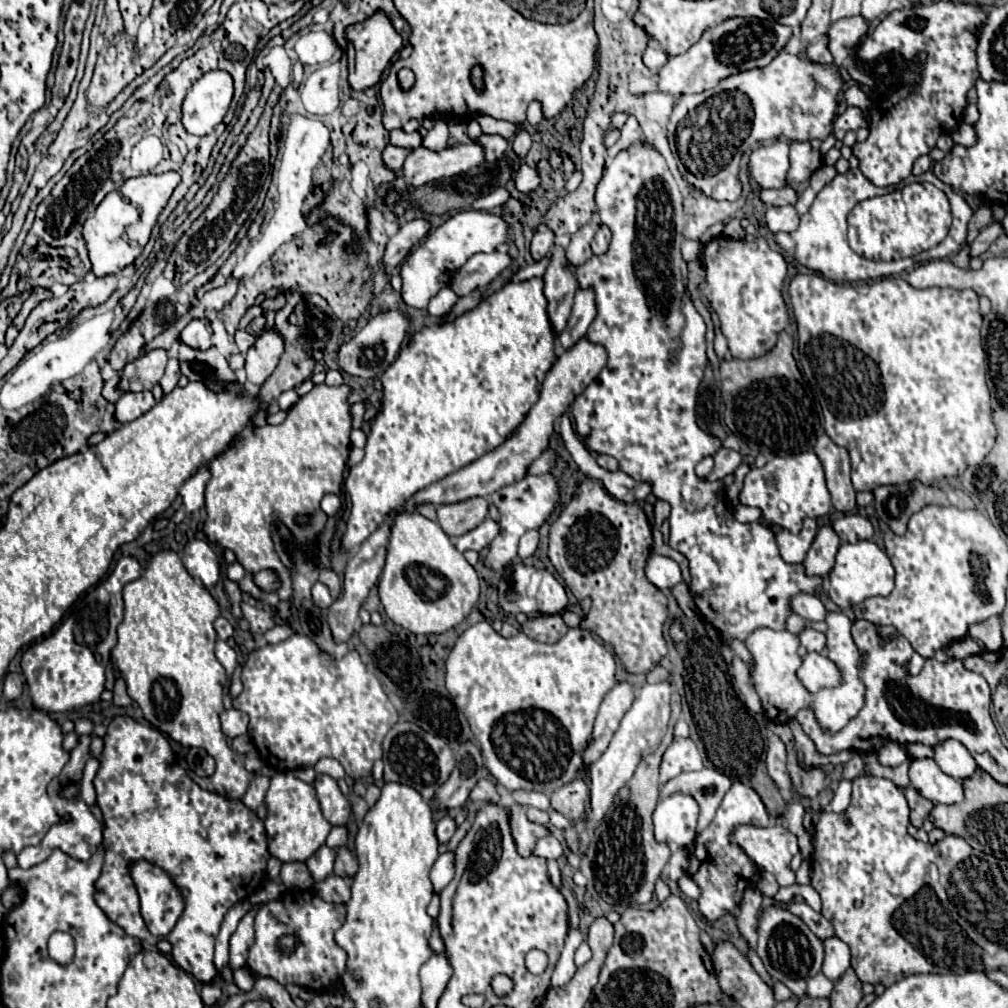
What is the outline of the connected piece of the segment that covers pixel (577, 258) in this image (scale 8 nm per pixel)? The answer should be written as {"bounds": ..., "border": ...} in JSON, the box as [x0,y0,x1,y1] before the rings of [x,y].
{"bounds":[567,223,599,267],"border":[[[589,223],[585,227],[581,227],[581,231],[577,231],[577,235],[571,237],[571,243],[567,245],[567,259],[573,267],[585,263],[593,253],[591,253],[591,241],[593,241],[593,235],[597,233],[597,227],[599,223]]]}

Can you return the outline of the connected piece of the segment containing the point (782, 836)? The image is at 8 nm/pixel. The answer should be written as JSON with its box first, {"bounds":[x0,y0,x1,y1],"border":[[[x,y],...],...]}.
{"bounds":[733,825,799,887],"border":[[[743,825],[733,833],[733,841],[755,861],[755,865],[759,869],[771,873],[781,887],[795,883],[795,871],[791,869],[789,863],[791,863],[793,855],[799,851],[799,845],[797,845],[797,837],[791,835],[785,827],[771,825],[771,827],[765,827],[765,829],[755,829],[751,825]]]}

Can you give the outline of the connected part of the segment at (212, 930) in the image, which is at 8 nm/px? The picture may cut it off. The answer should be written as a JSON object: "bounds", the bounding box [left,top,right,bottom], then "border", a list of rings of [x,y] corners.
{"bounds":[93,717,271,983],"border":[[[117,717],[111,721],[109,733],[105,737],[101,769],[97,771],[93,783],[97,791],[97,805],[105,819],[105,863],[103,873],[95,883],[97,905],[131,937],[141,941],[149,939],[151,933],[139,911],[139,897],[129,865],[135,861],[149,861],[165,869],[187,901],[187,913],[181,915],[175,929],[165,937],[173,947],[171,959],[195,979],[211,983],[211,979],[217,975],[213,963],[213,943],[219,933],[223,915],[231,905],[249,897],[265,879],[265,867],[271,855],[267,851],[263,821],[241,801],[225,799],[223,795],[205,791],[193,783],[189,775],[175,763],[167,737],[161,731],[149,731],[149,725],[141,725],[131,717]]]}

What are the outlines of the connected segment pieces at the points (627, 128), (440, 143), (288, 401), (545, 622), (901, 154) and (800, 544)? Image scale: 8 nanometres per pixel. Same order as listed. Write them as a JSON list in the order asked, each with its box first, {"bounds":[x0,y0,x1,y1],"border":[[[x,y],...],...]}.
[{"bounds":[607,117,643,157],"border":[[[629,117],[627,123],[623,125],[623,129],[621,129],[621,139],[613,147],[607,149],[607,154],[609,157],[613,157],[613,155],[617,155],[623,151],[625,147],[629,147],[633,143],[639,143],[641,139],[643,139],[643,133],[641,133],[641,127],[639,127],[637,119],[635,117]]]},{"bounds":[423,119,449,151],"border":[[[437,119],[435,127],[429,129],[427,137],[423,139],[423,147],[429,147],[431,151],[443,151],[447,147],[447,139],[449,139],[449,129],[447,123],[443,119]]]},{"bounds":[277,389,299,411],"border":[[[291,389],[291,391],[281,393],[281,397],[277,399],[277,403],[279,403],[279,407],[281,407],[283,411],[287,411],[287,409],[291,409],[291,407],[297,403],[297,399],[299,399],[299,395]]]},{"bounds":[521,614,568,643],"border":[[[560,614],[538,615],[527,619],[527,623],[521,627],[525,635],[529,635],[535,641],[541,643],[556,643],[568,631],[567,625]]]},{"bounds":[853,3,987,187],"border":[[[917,3],[909,9],[891,11],[875,27],[875,31],[861,41],[857,47],[857,57],[869,65],[887,55],[899,55],[907,63],[913,63],[919,53],[927,55],[921,81],[917,85],[899,87],[885,103],[878,103],[877,113],[870,114],[867,141],[853,145],[853,153],[861,163],[859,169],[873,185],[887,187],[907,179],[911,175],[913,161],[927,155],[935,147],[941,133],[953,131],[963,121],[967,93],[975,87],[979,77],[975,63],[977,31],[985,23],[987,11],[983,11],[979,3]]]},{"bounds":[777,519,817,563],"border":[[[805,519],[803,529],[797,535],[785,529],[777,531],[777,545],[779,545],[781,557],[785,559],[785,563],[803,563],[815,535],[817,535],[815,519]]]}]

